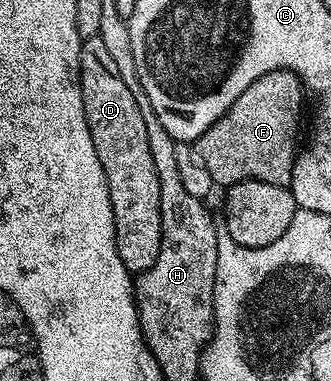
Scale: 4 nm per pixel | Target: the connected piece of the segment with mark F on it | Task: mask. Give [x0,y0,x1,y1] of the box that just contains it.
[191,71,307,187]

